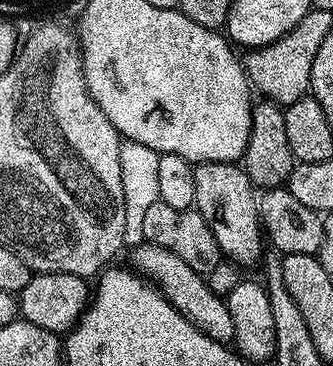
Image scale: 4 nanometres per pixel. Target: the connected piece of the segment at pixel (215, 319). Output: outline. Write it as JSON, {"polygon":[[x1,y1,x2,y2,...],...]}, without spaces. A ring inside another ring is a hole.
{"polygon":[[143,242,134,247,130,254,132,262,130,265,138,268,144,275,150,276,155,285,163,291,169,304,173,304,173,308,177,308,177,312,181,312,181,316,185,316,189,324,193,324,198,330,205,332,205,336,213,340,224,344,234,343,233,316,229,316,226,301,215,294,213,288,209,288,204,275,193,272,193,268,185,264,185,260,173,256,173,252,165,252,165,248,157,248,152,242]]}

